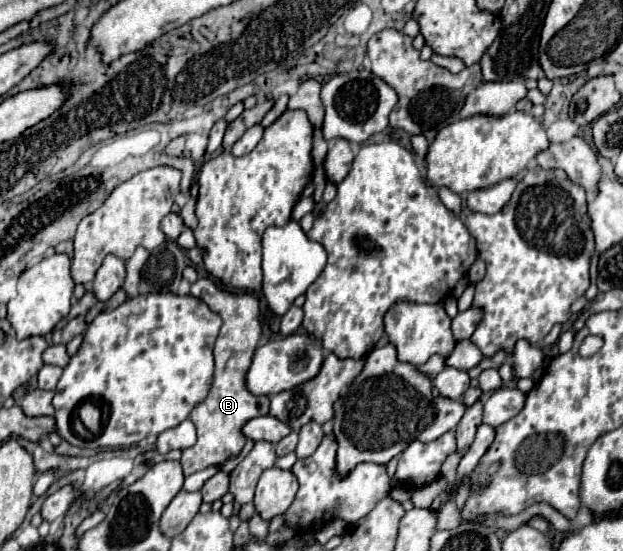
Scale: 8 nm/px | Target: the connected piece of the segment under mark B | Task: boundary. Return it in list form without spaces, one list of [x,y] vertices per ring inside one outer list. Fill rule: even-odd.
[[[213,279],[195,281],[189,289],[189,295],[207,303],[207,307],[223,319],[223,327],[213,347],[215,375],[211,391],[207,399],[191,411],[191,421],[197,427],[197,443],[185,449],[181,455],[183,475],[203,471],[211,465],[221,467],[227,459],[237,457],[247,441],[243,435],[243,425],[253,417],[269,413],[269,397],[257,397],[245,387],[245,375],[261,337],[259,301],[249,293],[229,293],[221,289]]]

